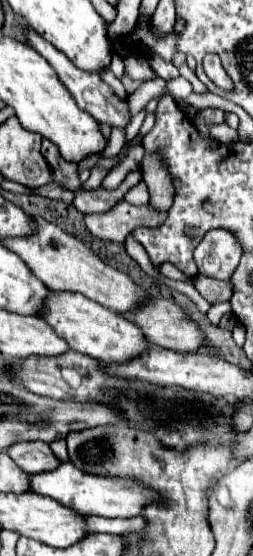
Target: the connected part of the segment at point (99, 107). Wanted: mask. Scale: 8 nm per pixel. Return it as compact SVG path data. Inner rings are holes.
M25 29L25 35L27 35L27 43L41 55L47 59L47 63L55 69L59 81L67 87L67 91L73 95L73 99L77 101L79 109L87 111L91 117L95 117L99 123L107 123L111 127L125 127L129 123L129 109L127 109L127 103L125 101L119 101L113 91L109 89L107 83L101 81L101 77L97 73L89 73L89 71L83 71L79 67L75 67L75 63L71 63L67 59L67 55L63 55L61 51L57 51L55 47L51 47L43 37L39 37L33 29Z

